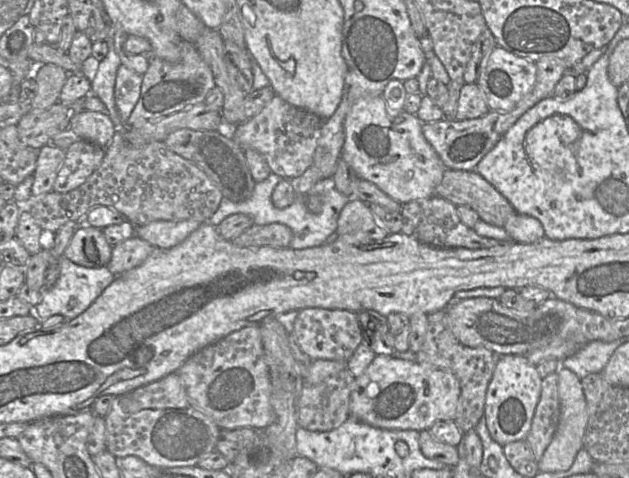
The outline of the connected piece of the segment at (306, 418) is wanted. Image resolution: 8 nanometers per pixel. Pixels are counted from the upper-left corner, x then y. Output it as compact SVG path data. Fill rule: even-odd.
M344 368L316 385L303 385L297 403L297 424L310 431L327 432L342 425L349 414L349 398L355 377Z

